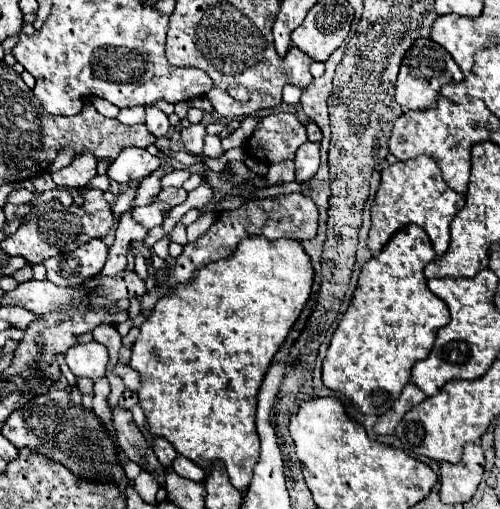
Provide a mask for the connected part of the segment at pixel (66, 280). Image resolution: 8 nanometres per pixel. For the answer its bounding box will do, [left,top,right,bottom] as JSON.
[43,238,107,286]

